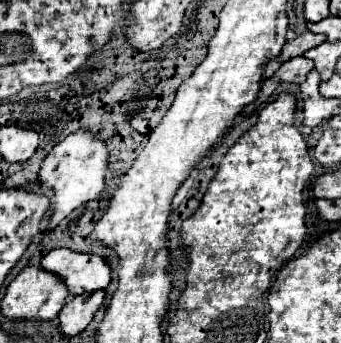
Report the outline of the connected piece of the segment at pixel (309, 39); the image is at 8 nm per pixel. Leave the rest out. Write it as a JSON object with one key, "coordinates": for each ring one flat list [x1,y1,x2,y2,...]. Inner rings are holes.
{"coordinates":[[311,31,301,33,301,35,295,37,293,41,287,41,287,43,285,43,285,47,281,49,277,61,287,61,287,59,293,59,295,55,303,55,305,51,309,51,311,47,315,47,315,45,319,45,319,43,323,43,323,41,325,41,323,35,315,35,315,33,311,33]]}

